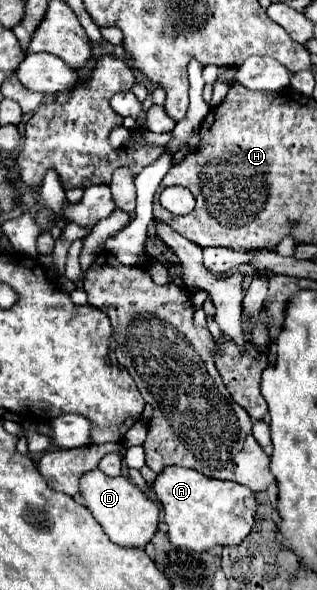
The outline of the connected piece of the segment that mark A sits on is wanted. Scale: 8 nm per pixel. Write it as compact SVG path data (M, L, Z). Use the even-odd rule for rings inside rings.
M166 466L158 474L152 488L164 510L168 538L176 548L204 552L216 544L236 546L248 536L254 526L258 502L254 498L254 492L242 484L208 478L192 468Z

